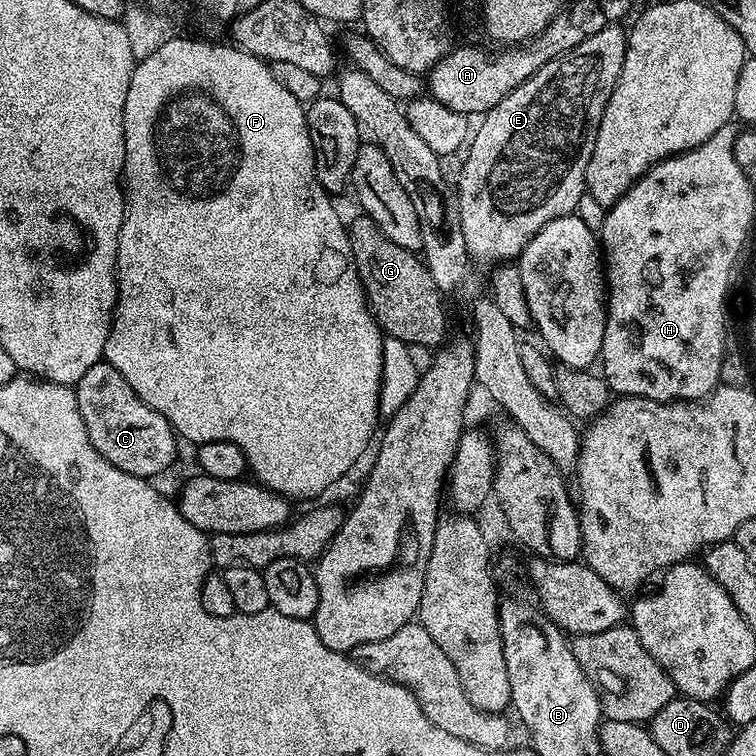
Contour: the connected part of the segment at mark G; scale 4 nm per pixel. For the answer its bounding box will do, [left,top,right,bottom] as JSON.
[348,215,446,348]

